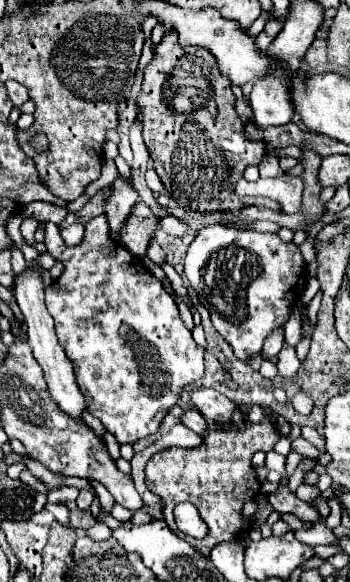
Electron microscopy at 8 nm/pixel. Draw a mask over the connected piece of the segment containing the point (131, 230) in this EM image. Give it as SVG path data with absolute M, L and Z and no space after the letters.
M137 203L133 207L133 215L129 217L129 223L125 223L125 235L121 237L121 245L133 251L139 259L147 257L149 243L159 227L161 217L155 215L145 203Z

